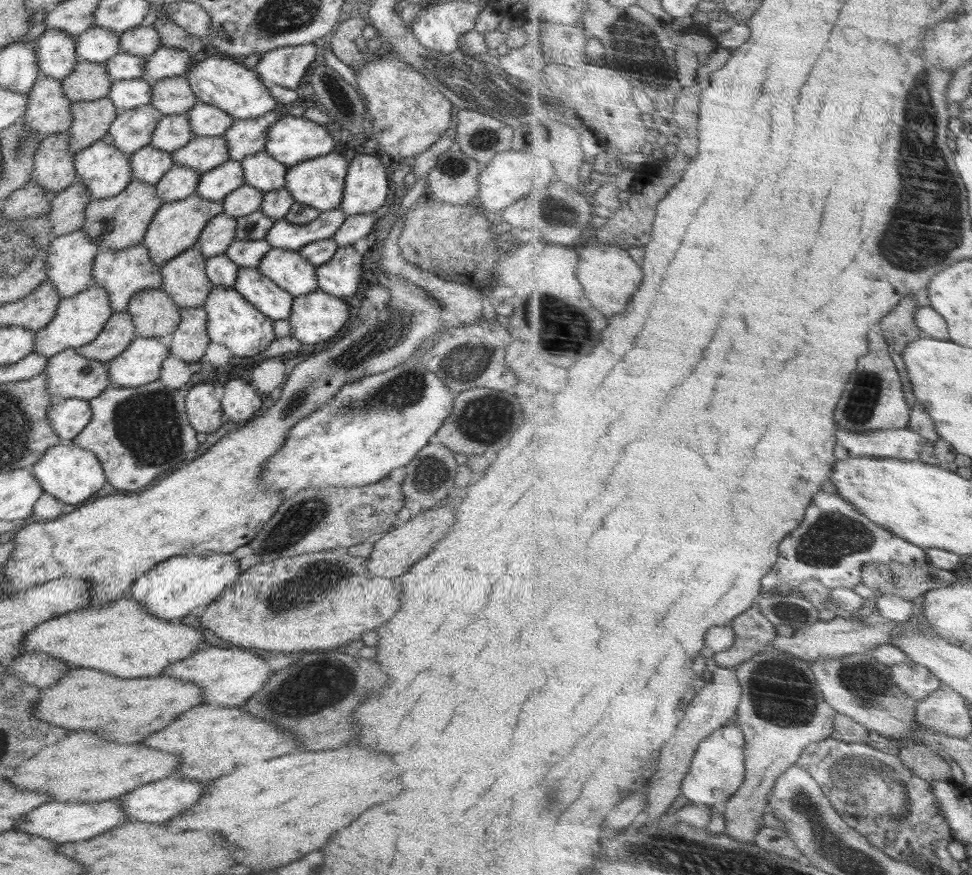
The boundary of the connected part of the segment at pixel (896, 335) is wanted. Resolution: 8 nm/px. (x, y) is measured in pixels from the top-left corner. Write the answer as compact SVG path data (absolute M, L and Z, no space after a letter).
M908 296L903 302L904 304L895 308L896 312L892 312L892 316L886 316L882 320L882 330L884 330L887 341L891 348L900 355L907 352L912 342L926 336L924 329L916 320L916 314L921 309L916 298Z

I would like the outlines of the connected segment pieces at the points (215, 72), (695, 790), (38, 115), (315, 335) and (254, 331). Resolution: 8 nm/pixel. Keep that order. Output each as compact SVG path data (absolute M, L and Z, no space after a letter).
M210 54L205 60L196 62L184 77L198 101L220 108L233 122L265 116L277 103L252 68L220 54Z
M728 724L715 730L696 753L693 765L683 782L683 794L692 803L724 806L742 788L747 778L746 735L741 726Z
M40 74L26 98L28 105L22 122L30 131L45 137L70 129L71 103L65 98L60 81Z
M318 289L295 296L287 319L296 340L302 344L318 344L342 330L348 320L348 310L336 296Z
M214 285L208 293L203 308L207 312L207 335L210 343L226 346L233 356L242 356L242 358L254 356L266 350L276 337L273 330L273 320L262 314L233 288Z

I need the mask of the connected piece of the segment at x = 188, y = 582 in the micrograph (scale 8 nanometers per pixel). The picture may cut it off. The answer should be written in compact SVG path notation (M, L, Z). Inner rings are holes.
M232 553L171 556L134 580L132 596L150 615L172 622L190 614L194 608L208 607L240 574L240 562Z

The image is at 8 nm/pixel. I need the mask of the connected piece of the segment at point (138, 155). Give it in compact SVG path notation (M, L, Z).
M148 145L130 155L132 176L155 185L174 164L172 154Z

